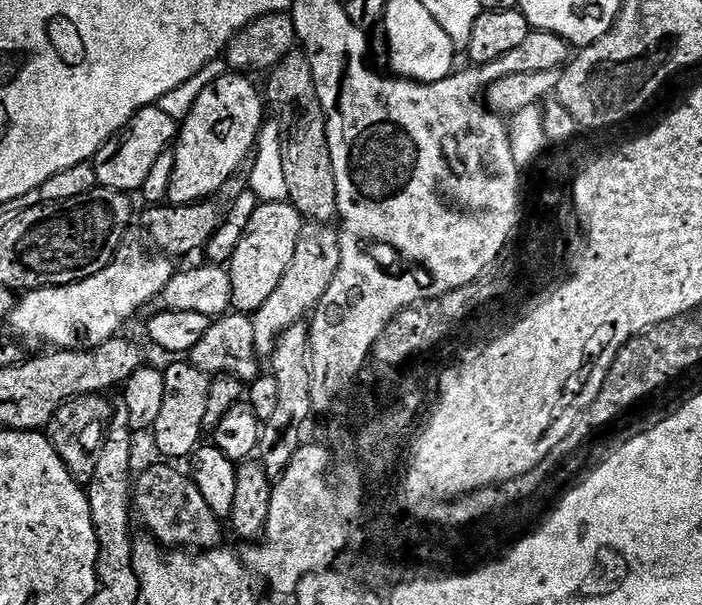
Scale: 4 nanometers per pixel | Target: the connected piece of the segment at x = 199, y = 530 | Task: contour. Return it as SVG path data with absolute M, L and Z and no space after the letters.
M159 462L160 464L152 464L144 473L137 475L134 480L134 512L140 520L145 524L147 535L151 536L165 549L168 550L207 550L209 548L221 547L222 540L220 535L223 534L224 528L221 517L214 514L214 510L210 510L210 506L206 502L206 498L202 498L202 493L198 490L198 486L192 481L191 475L179 472L179 467L173 466L168 462Z

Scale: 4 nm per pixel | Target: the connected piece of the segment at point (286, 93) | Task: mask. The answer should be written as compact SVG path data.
M293 50L289 56L282 58L278 67L267 73L266 80L268 80L266 104L281 128L281 164L288 190L288 200L299 210L305 221L327 225L332 222L332 219L335 221L338 216L336 207L338 186L334 182L334 162L330 158L326 114L322 110L322 102L318 98L318 90L314 86L314 74L310 70L310 62L303 51Z

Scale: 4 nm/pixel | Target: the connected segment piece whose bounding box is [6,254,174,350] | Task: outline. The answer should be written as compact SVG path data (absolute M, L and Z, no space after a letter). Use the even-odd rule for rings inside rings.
M163 254L156 256L124 256L112 261L106 270L94 274L76 284L63 284L57 288L34 288L25 291L17 299L12 313L8 315L6 324L20 336L29 336L32 340L45 340L48 346L60 350L72 350L80 340L80 324L124 324L143 304L151 305L161 290L170 282L174 274L173 261Z

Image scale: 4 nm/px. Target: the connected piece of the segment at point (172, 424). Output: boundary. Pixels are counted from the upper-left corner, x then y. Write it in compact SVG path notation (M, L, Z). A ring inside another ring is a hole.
M191 362L172 364L163 369L166 382L166 398L162 402L162 411L158 413L158 422L150 429L150 437L156 443L163 459L168 462L180 462L183 458L191 457L192 453L200 447L202 437L205 435L206 401L210 399L210 386L212 385L209 373L194 366Z

